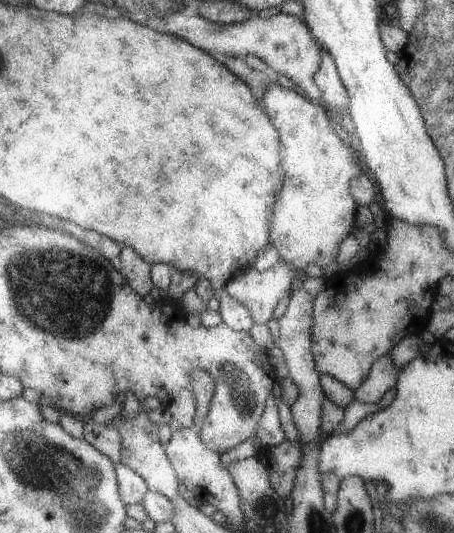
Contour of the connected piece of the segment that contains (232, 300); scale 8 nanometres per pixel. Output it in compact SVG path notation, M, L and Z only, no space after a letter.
M226 288L216 291L214 296L219 301L219 312L224 322L238 331L251 331L257 325L253 313L241 301L230 295Z

